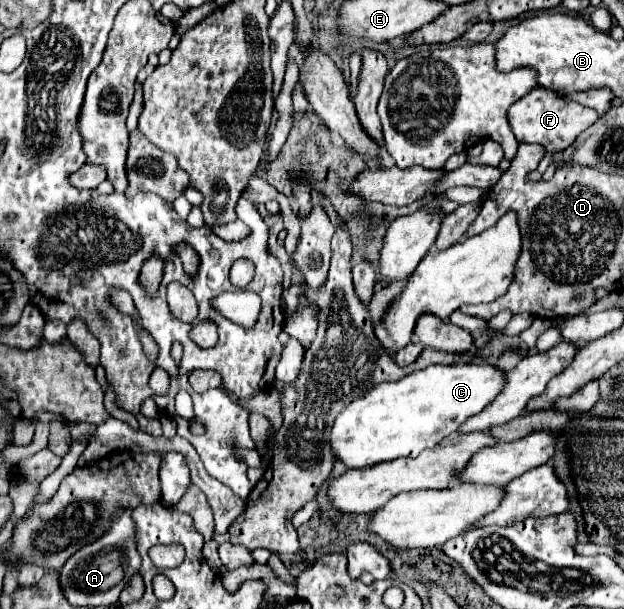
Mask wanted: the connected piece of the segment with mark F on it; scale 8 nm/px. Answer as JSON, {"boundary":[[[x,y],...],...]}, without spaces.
{"boundary":[[[544,88],[530,90],[524,98],[520,98],[516,104],[508,108],[508,124],[512,126],[516,140],[528,144],[540,144],[546,148],[546,152],[566,150],[576,140],[576,136],[582,134],[588,126],[592,126],[592,122],[596,120],[598,114],[592,108],[584,108],[582,104],[576,104],[574,100],[568,100]]]}

